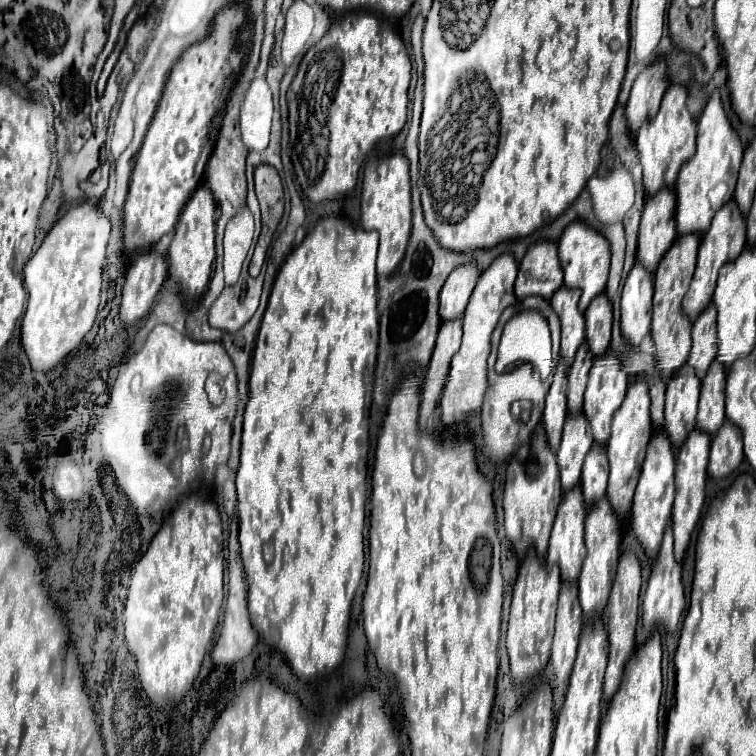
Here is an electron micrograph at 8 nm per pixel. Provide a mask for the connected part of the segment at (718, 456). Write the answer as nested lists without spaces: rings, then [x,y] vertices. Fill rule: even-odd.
[[[724,422],[720,432],[712,438],[708,474],[712,478],[724,478],[732,470],[736,470],[742,460],[744,460],[744,444],[740,428],[730,422]]]

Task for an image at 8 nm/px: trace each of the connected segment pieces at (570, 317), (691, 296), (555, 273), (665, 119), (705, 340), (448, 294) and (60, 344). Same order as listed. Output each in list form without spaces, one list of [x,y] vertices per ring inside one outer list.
[[[562,286],[550,298],[550,304],[562,322],[560,354],[566,366],[574,362],[576,350],[584,342],[584,316],[578,310],[578,298],[580,298],[580,292],[574,288],[566,288],[566,286]]]
[[[730,200],[730,204],[724,204],[714,220],[712,220],[712,226],[710,230],[706,232],[706,236],[702,236],[702,242],[700,242],[700,248],[698,248],[698,264],[696,264],[696,272],[694,272],[694,278],[692,278],[692,284],[682,300],[682,310],[684,314],[694,320],[712,300],[712,294],[714,294],[714,288],[716,288],[716,278],[718,278],[718,270],[728,264],[728,262],[734,262],[740,252],[744,250],[746,246],[746,222],[744,222],[744,216],[740,214],[738,206],[734,200]]]
[[[536,242],[528,248],[520,270],[518,270],[518,278],[516,278],[516,296],[518,300],[524,300],[528,296],[542,296],[542,298],[550,298],[560,286],[562,286],[562,268],[558,264],[558,248],[554,242]]]
[[[672,84],[660,104],[660,110],[654,120],[648,120],[634,138],[636,150],[640,154],[640,164],[644,168],[644,188],[648,196],[654,196],[662,188],[674,188],[682,164],[686,164],[696,152],[696,120],[692,118],[686,106],[688,90],[686,86]]]
[[[710,304],[694,322],[692,326],[692,352],[688,364],[696,370],[698,378],[704,378],[710,364],[714,362],[718,352],[718,338],[716,338],[716,308]]]
[[[462,264],[462,268],[454,268],[454,272],[448,276],[440,292],[440,318],[444,322],[456,320],[464,314],[478,276],[480,272],[476,264]]]
[[[84,202],[70,208],[46,234],[38,252],[24,268],[28,308],[22,318],[22,348],[32,370],[56,368],[90,332],[102,288],[102,266],[110,238],[110,220],[98,206]]]

